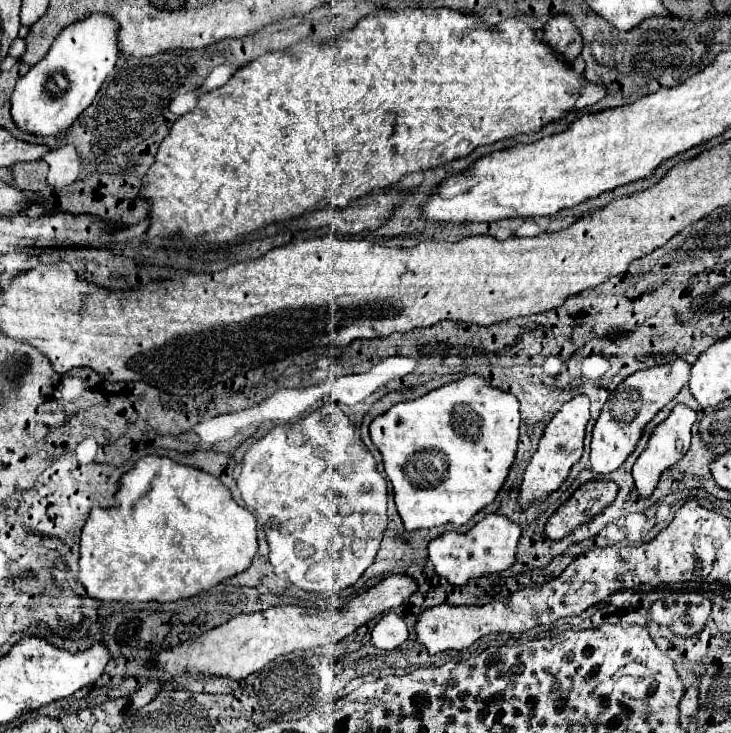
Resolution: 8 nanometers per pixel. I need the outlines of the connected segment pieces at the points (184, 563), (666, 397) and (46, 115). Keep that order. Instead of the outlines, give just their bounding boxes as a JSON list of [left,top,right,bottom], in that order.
[[79,455,257,603],[591,359,689,475],[11,13,117,135]]

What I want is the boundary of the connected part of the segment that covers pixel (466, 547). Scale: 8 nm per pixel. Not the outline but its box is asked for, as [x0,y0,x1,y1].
[429,515,521,585]

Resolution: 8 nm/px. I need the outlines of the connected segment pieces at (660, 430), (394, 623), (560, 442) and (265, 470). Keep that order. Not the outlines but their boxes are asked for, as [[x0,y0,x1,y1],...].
[[633,405,695,499],[371,613,409,651],[519,395,589,511],[237,403,387,595]]

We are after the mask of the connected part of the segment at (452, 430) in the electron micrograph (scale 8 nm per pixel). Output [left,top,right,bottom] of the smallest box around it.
[371,375,519,531]

